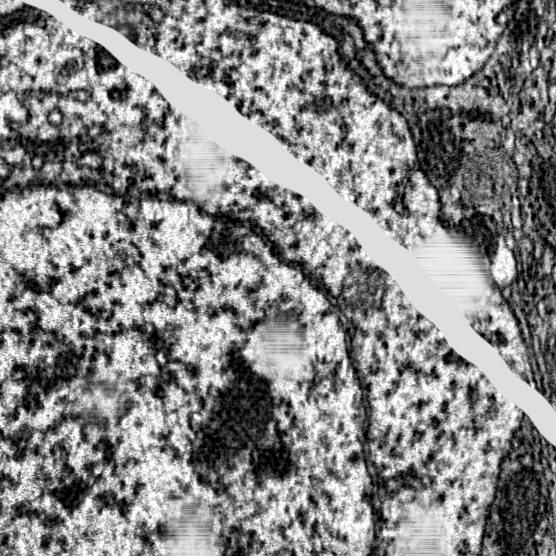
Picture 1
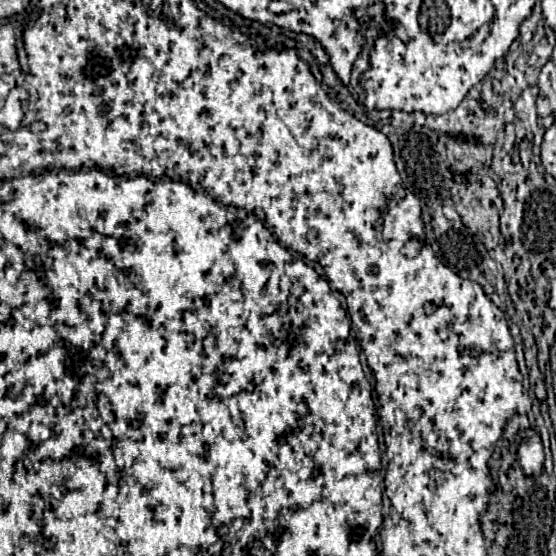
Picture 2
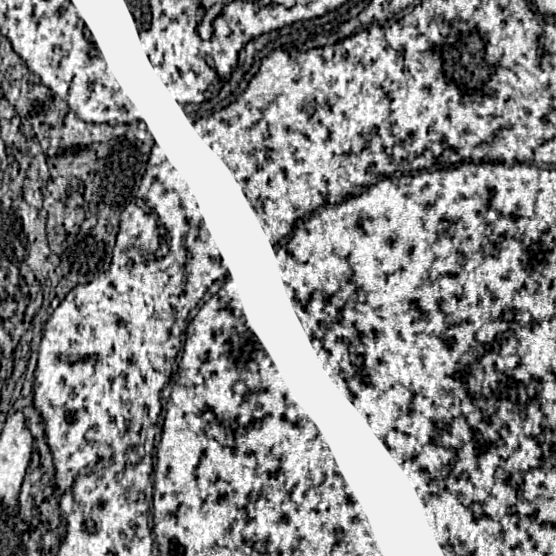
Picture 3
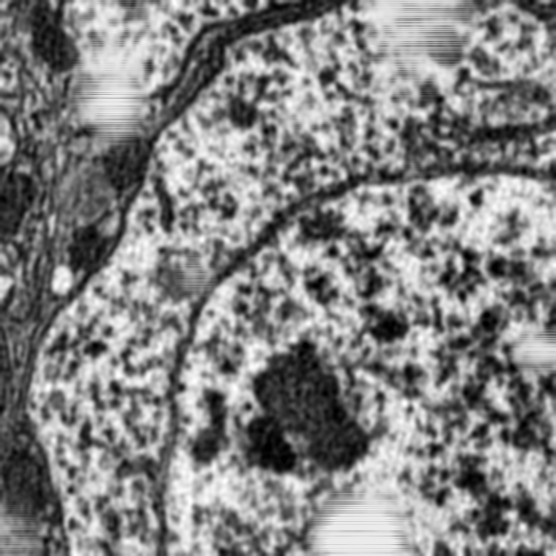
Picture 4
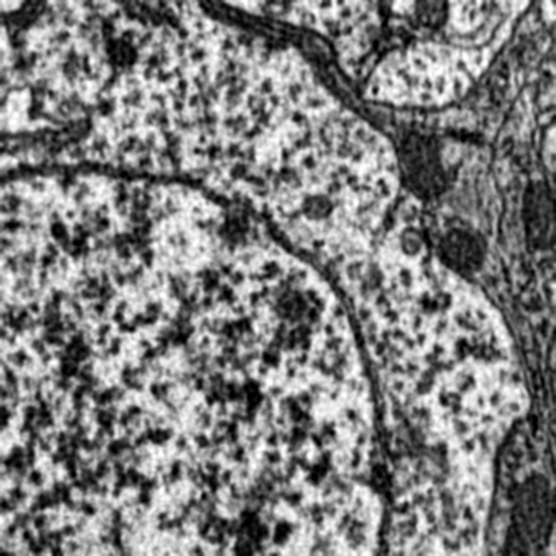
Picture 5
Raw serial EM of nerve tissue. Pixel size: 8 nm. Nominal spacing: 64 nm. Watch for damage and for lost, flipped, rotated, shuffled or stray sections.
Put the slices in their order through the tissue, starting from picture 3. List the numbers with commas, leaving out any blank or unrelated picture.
3, 2, 5, 1, 4

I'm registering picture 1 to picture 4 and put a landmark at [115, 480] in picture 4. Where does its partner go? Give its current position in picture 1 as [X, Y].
[427, 496]

